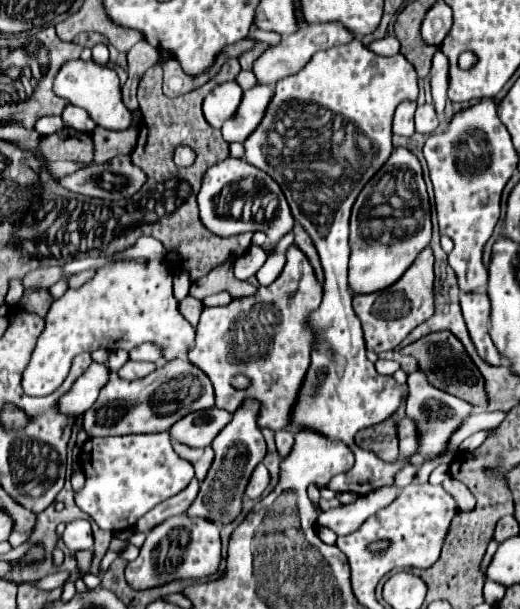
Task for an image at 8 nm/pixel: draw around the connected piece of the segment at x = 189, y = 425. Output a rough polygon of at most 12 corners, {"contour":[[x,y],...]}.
{"contour":[[211,407],[179,419],[169,435],[189,447],[207,447],[231,421]]}

